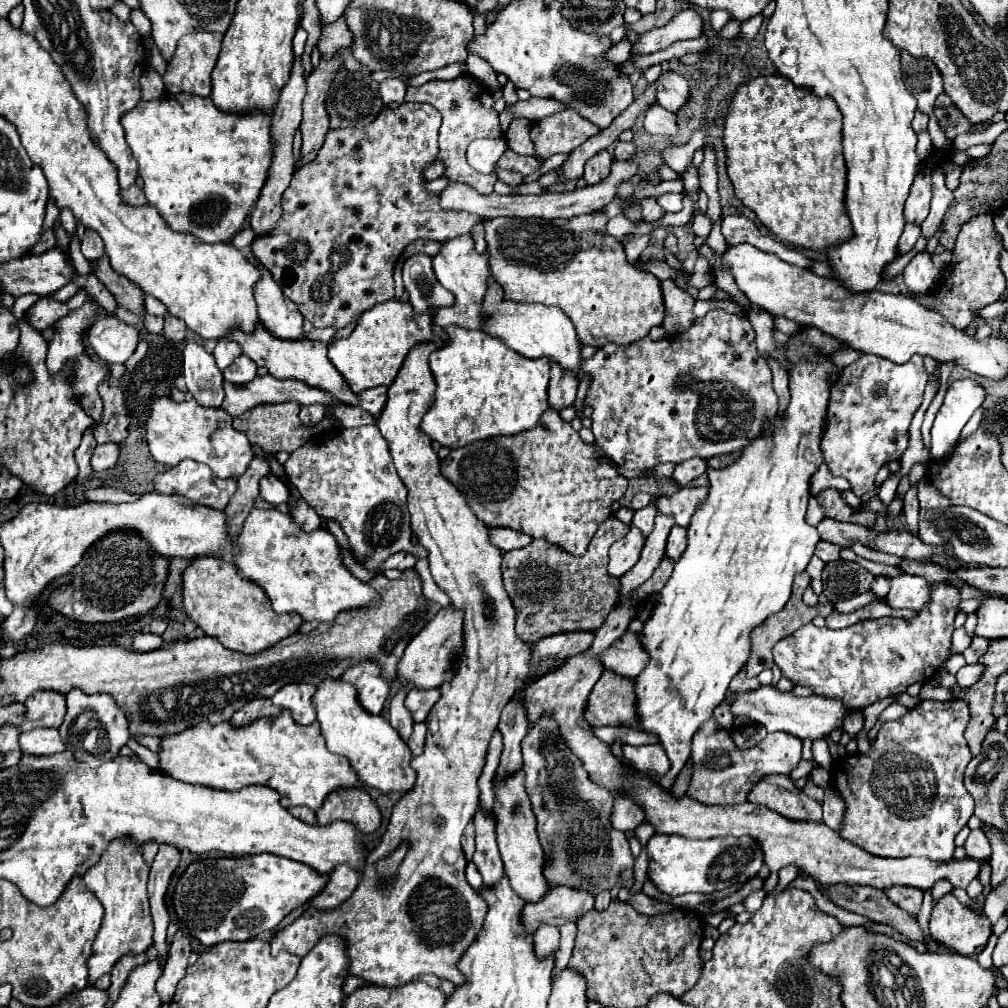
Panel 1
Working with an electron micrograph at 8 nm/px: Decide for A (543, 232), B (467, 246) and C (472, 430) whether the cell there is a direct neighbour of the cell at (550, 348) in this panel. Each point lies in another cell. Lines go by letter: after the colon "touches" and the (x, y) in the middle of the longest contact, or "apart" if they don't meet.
A: touches (542, 304)
B: touches (482, 303)
C: touches (514, 349)

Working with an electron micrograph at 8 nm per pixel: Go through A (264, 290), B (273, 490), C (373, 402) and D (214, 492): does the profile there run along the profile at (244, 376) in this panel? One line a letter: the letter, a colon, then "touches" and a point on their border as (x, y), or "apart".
A: apart
B: apart
C: touches (251, 359)
D: apart

